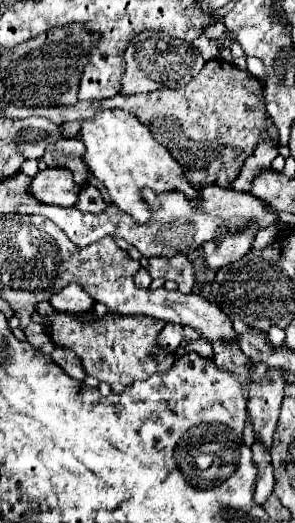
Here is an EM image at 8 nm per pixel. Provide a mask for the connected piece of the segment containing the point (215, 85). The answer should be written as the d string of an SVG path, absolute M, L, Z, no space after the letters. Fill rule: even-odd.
M221 58L207 62L201 74L193 78L193 82L177 90L163 88L137 96L119 94L107 100L41 108L39 116L45 116L55 124L63 124L69 120L93 118L93 112L111 108L121 108L135 114L139 122L151 130L153 138L163 144L181 164L185 176L189 178L189 184L197 190L209 184L231 188L245 158L253 154L253 150L265 136L273 144L277 144L277 128L273 126L273 122L269 122L269 114L265 114L263 82L251 72L239 70L235 64Z

